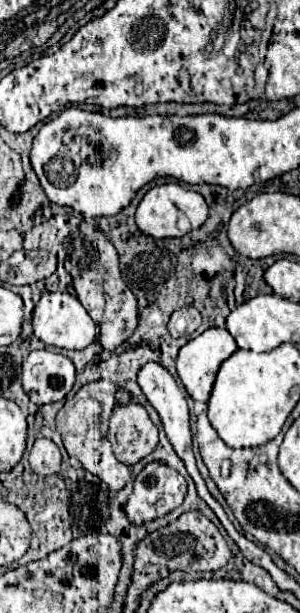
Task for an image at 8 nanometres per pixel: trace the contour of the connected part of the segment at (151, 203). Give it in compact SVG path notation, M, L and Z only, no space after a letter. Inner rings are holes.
M163 183L163 185L155 185L151 187L145 197L141 199L139 207L137 207L137 213L135 213L135 223L137 227L153 237L153 239L167 239L167 237L183 237L183 231L177 227L177 221L181 219L181 215L187 217L187 221L191 223L191 229L199 229L205 221L207 221L207 203L205 199L195 193L195 191L189 191L185 187L181 187L179 183Z

